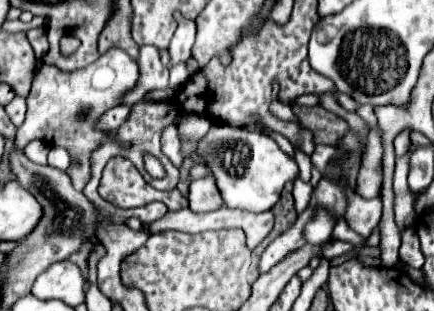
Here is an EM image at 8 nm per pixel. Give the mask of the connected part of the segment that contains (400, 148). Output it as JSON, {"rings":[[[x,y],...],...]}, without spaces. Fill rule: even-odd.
{"rings":[[[405,128],[403,132],[397,134],[397,138],[395,138],[395,156],[397,158],[401,158],[401,156],[405,156],[409,152],[409,148],[411,148],[409,134],[411,134],[411,128]]]}

